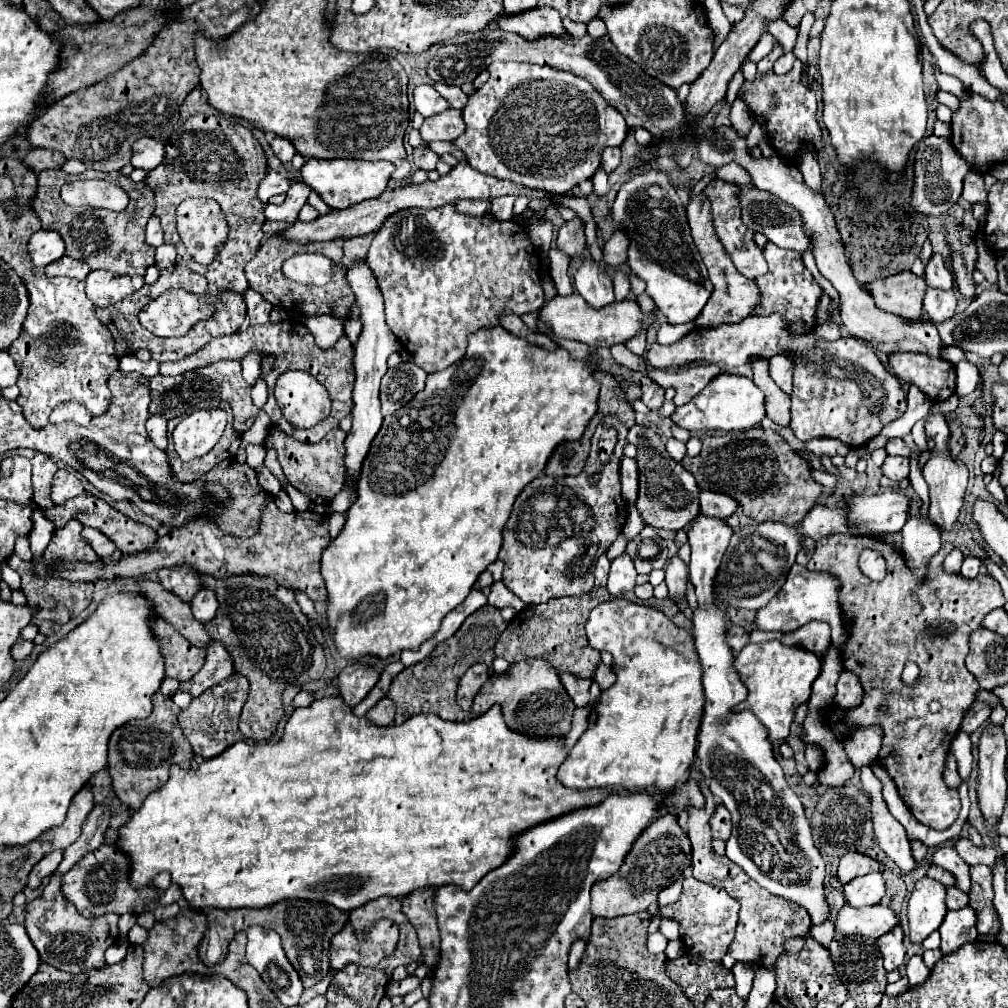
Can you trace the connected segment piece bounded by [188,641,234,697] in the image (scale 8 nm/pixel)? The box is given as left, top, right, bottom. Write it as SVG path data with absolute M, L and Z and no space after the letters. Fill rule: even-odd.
M214 641L206 649L204 667L188 681L188 691L196 697L196 695L204 693L206 689L210 689L212 685L216 685L216 683L224 681L226 677L230 677L232 673L234 673L234 667L232 667L230 653L224 649L222 643Z

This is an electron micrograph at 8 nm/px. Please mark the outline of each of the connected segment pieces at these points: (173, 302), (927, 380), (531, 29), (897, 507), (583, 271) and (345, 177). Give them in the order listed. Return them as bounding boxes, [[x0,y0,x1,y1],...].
[[140,289,214,337],[890,353,954,403],[498,7,568,41],[846,493,912,533],[574,259,614,309],[300,159,394,209]]

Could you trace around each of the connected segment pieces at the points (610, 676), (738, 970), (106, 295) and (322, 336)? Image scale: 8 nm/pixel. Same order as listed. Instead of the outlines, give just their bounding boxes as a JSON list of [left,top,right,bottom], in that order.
[[592,663,616,691],[732,963,756,999],[86,271,144,307],[304,315,344,349]]

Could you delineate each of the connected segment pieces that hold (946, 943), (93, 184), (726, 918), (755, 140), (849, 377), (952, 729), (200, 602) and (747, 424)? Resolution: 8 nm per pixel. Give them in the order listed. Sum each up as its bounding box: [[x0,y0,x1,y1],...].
[[940,907,978,955],[60,179,128,211],[658,877,738,961],[746,119,764,151],[646,315,906,447],[808,533,1006,831],[192,589,218,623],[672,373,766,431]]

